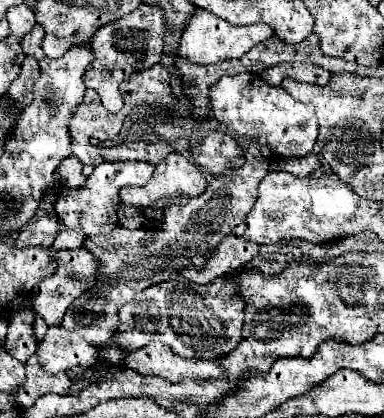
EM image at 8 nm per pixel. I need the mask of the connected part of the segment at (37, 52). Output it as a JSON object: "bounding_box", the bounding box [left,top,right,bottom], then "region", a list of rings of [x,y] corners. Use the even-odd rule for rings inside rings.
{"bounding_box":[21,24,45,60],"region":[[[36,24],[27,34],[27,36],[23,36],[23,40],[21,40],[21,48],[23,48],[23,52],[27,54],[27,56],[33,56],[35,60],[41,60],[41,58],[45,58],[45,52],[43,52],[43,48],[41,48],[41,40],[43,40],[43,28]]]}

